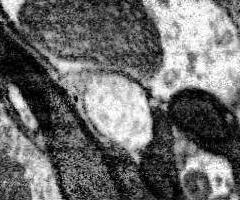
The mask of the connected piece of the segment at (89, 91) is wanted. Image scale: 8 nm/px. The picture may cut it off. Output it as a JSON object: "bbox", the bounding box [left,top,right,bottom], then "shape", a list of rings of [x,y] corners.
{"bbox":[84,73,156,151],"shape":[[[88,73],[84,107],[94,127],[126,151],[144,151],[154,143],[156,115],[150,107],[150,95],[134,79],[122,73]]]}

